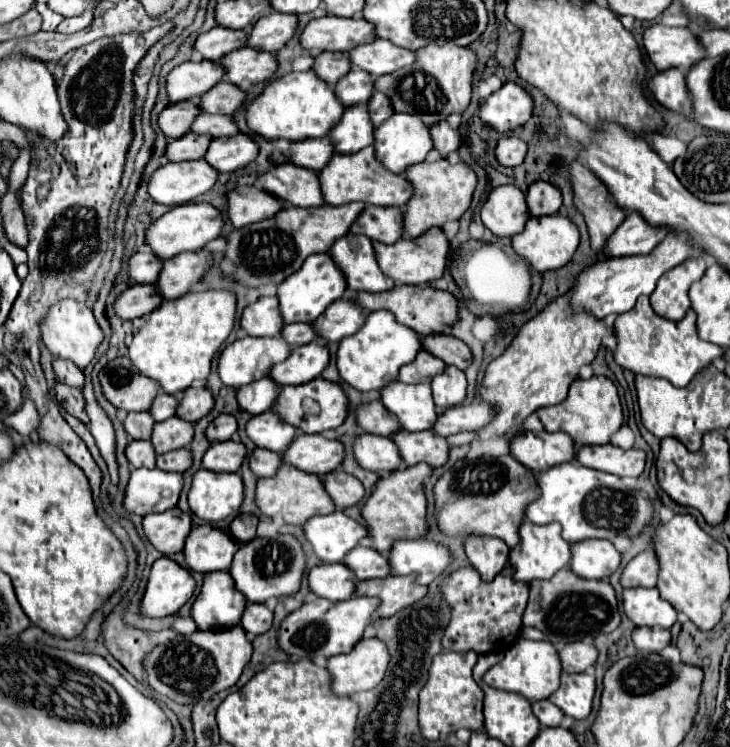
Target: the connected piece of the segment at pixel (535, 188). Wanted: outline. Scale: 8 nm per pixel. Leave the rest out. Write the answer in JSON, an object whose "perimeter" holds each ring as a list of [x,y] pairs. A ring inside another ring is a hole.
{"perimeter":[[[536,181],[526,191],[526,207],[530,215],[552,215],[560,209],[562,195],[552,183]]]}

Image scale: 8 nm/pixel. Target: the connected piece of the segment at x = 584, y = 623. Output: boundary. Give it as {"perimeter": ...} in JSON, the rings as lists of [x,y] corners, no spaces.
{"perimeter":[[[570,569],[558,571],[552,579],[548,579],[548,583],[540,585],[540,609],[534,611],[534,595],[532,595],[530,607],[526,609],[524,625],[538,627],[546,635],[554,635],[558,631],[558,641],[592,639],[598,633],[614,631],[620,623],[618,601],[616,601],[616,593],[610,587],[610,583],[582,579],[574,575]]]}

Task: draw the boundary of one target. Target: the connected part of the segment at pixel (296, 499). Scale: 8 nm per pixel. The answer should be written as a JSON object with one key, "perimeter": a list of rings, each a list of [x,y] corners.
{"perimeter":[[[282,465],[276,471],[276,475],[272,475],[272,477],[258,479],[254,501],[262,515],[266,515],[266,517],[280,515],[286,523],[292,523],[292,525],[304,525],[306,519],[310,519],[314,515],[328,515],[336,509],[330,495],[326,493],[322,481],[318,479],[318,475],[310,475],[310,473],[298,471],[288,465]]]}

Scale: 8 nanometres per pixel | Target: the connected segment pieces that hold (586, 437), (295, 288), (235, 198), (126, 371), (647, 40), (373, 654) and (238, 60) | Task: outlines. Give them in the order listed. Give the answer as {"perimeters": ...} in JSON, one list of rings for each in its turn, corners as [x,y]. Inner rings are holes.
{"perimeters":[[[[592,377],[592,379],[576,379],[570,385],[568,397],[560,405],[542,407],[536,411],[546,431],[568,431],[572,441],[576,445],[602,445],[608,443],[610,435],[620,429],[624,417],[622,417],[622,405],[618,399],[616,385],[608,377]]],[[[318,253],[312,255],[304,261],[304,265],[294,273],[288,275],[288,279],[284,279],[278,285],[278,301],[280,301],[280,315],[284,319],[284,323],[312,323],[318,315],[324,313],[324,309],[340,299],[346,291],[346,281],[342,271],[332,263],[328,253]]],[[[254,185],[236,187],[226,197],[228,197],[226,215],[236,229],[246,227],[250,223],[256,223],[260,219],[272,217],[284,205],[284,201],[276,199],[274,195],[268,195],[266,191],[262,191]]],[[[128,357],[110,361],[98,373],[104,397],[124,411],[148,411],[154,397],[160,393],[160,385],[154,379],[140,375]]],[[[660,23],[650,25],[644,31],[642,43],[648,59],[658,71],[680,65],[690,69],[696,61],[706,57],[696,33],[688,27],[666,27]]],[[[360,639],[356,649],[330,657],[326,669],[330,673],[330,689],[338,697],[376,687],[388,667],[390,655],[380,639]]],[[[252,47],[230,51],[228,55],[220,57],[218,63],[224,67],[226,81],[240,89],[248,89],[252,83],[258,81],[268,81],[278,67],[272,53],[256,51]]]]}

